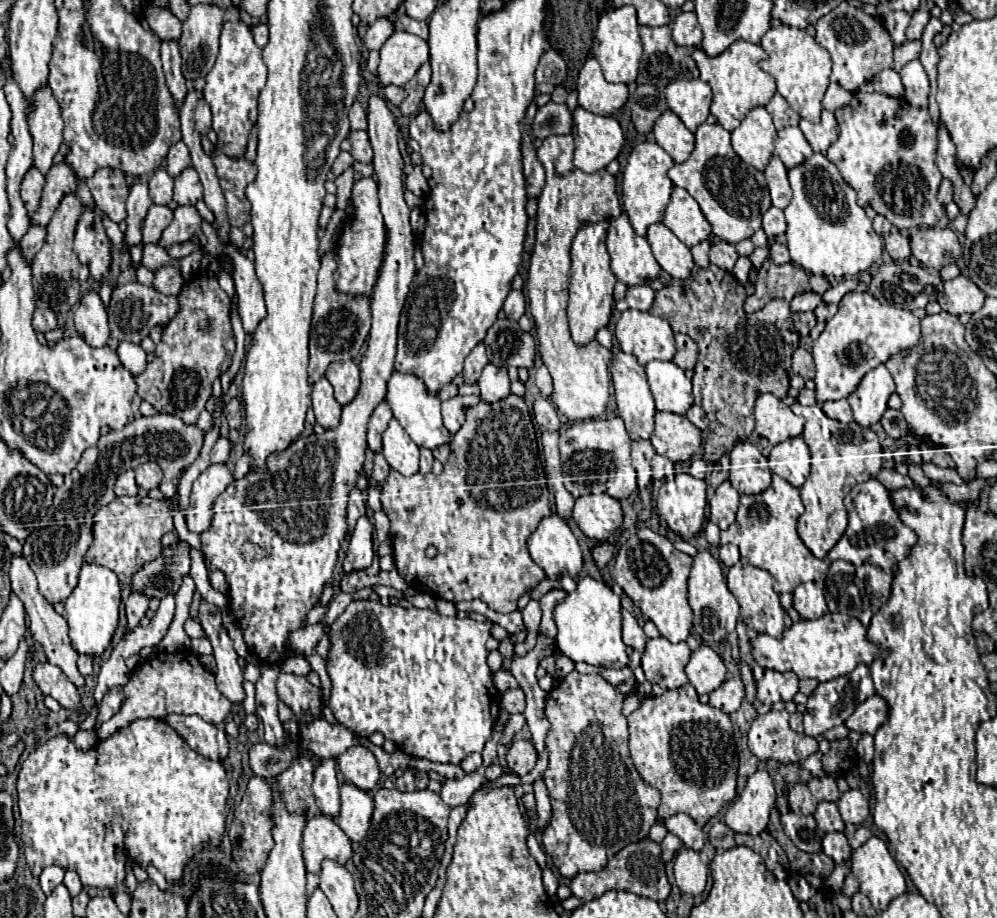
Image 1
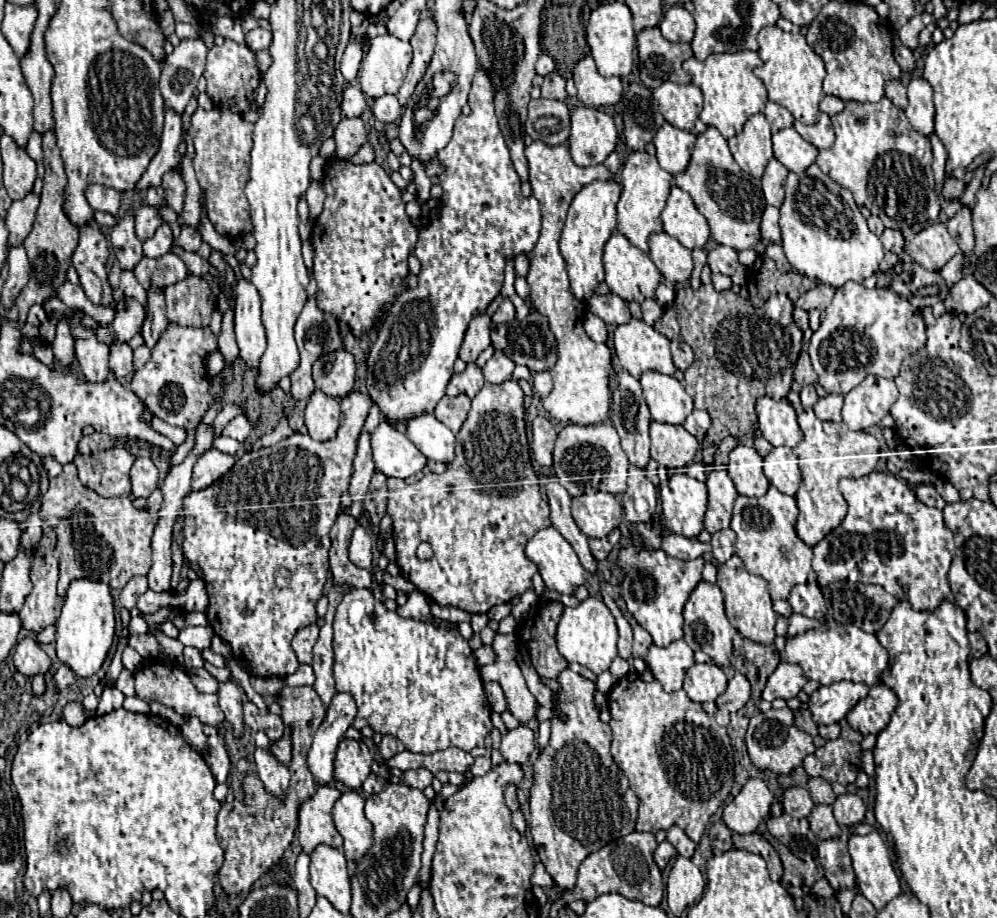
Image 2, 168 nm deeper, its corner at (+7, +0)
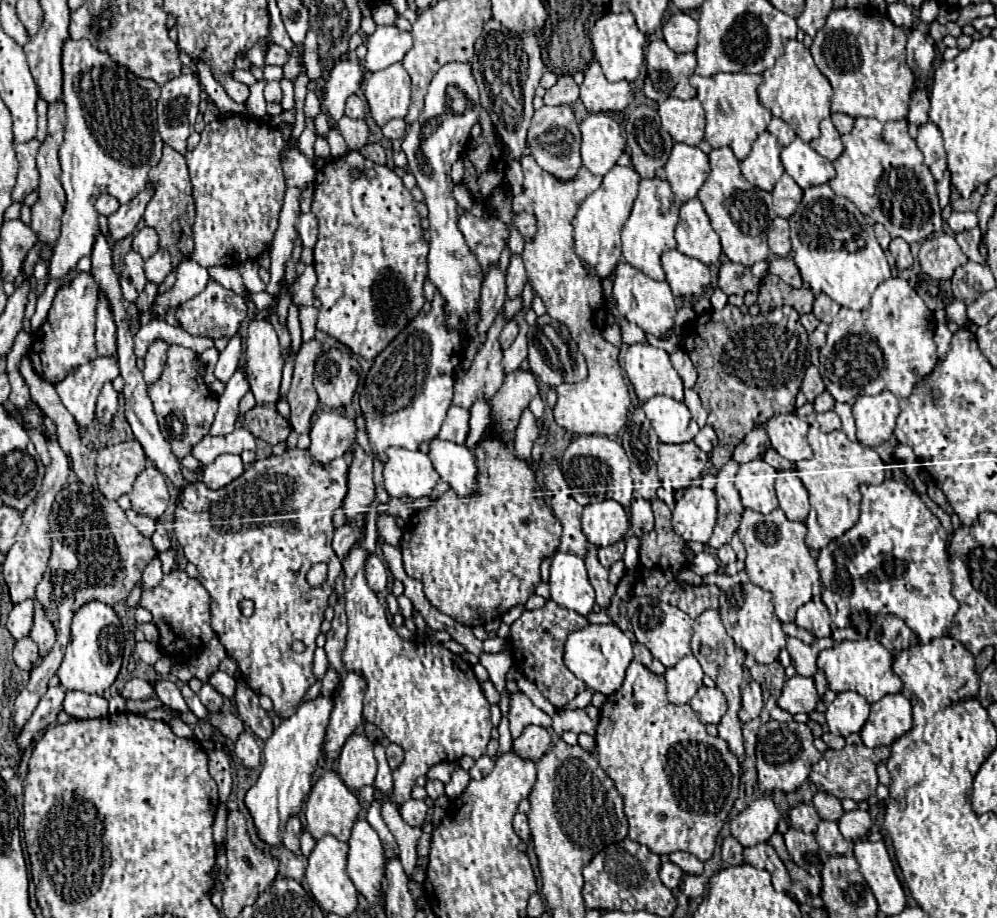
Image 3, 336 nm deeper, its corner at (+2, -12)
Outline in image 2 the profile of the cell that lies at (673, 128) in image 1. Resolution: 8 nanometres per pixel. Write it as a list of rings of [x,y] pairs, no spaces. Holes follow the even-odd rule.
[[[665,122],[659,128],[659,132],[655,134],[653,144],[657,148],[657,160],[659,160],[661,168],[667,170],[669,174],[677,176],[677,174],[685,172],[685,168],[689,166],[691,152],[695,146],[695,134],[679,130]]]

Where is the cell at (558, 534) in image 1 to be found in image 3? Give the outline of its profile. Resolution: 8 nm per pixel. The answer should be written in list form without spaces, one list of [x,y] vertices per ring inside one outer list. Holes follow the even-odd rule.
[[[554,552],[550,558],[550,596],[562,608],[588,614],[594,606],[594,588],[588,582],[586,566],[580,556]]]

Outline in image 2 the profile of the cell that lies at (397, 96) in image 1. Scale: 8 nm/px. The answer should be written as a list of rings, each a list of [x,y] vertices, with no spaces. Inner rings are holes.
[[[381,96],[375,100],[373,104],[373,116],[383,122],[383,124],[389,124],[389,122],[395,122],[399,116],[401,116],[401,106],[397,102],[395,96]]]

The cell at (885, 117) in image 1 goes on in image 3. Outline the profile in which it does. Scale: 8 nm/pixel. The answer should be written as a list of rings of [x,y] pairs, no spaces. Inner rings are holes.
[[[856,118],[856,124],[850,134],[842,136],[844,152],[834,162],[836,176],[828,182],[830,188],[848,198],[864,216],[872,216],[874,222],[880,222],[892,238],[904,238],[908,244],[916,240],[926,240],[934,232],[942,230],[938,194],[936,194],[936,178],[930,168],[924,164],[924,156],[916,146],[916,140],[908,134],[906,120],[896,122],[880,122],[876,118]]]

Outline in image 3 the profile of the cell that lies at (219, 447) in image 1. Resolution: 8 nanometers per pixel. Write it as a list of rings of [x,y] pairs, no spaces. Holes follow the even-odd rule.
[[[250,392],[240,400],[240,406],[238,406],[238,418],[236,418],[236,428],[244,426],[244,414],[246,414],[254,404],[256,404],[256,402],[254,402],[254,396],[252,396]]]

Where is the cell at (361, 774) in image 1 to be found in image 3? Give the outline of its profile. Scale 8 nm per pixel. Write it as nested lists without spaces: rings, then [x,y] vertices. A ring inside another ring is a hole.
[[[352,734],[342,746],[338,758],[338,776],[350,790],[360,790],[362,786],[374,784],[376,758],[372,748],[374,744],[362,734]]]

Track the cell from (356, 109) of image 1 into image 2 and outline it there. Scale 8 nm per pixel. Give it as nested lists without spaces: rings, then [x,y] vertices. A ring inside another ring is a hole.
[[[347,86],[343,90],[343,102],[341,102],[341,110],[345,116],[353,118],[353,116],[361,116],[363,110],[367,108],[367,102],[365,102],[365,96],[361,92],[359,86]]]

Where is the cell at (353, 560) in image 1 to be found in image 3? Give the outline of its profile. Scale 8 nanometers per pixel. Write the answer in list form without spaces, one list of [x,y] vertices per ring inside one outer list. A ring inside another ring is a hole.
[[[370,554],[366,558],[366,580],[368,580],[368,586],[374,590],[374,592],[382,592],[386,588],[386,582],[388,582],[388,570],[384,566],[384,562],[376,556],[376,554]]]

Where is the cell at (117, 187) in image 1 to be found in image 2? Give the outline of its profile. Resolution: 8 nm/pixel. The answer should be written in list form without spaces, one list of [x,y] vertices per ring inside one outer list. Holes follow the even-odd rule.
[[[91,184],[87,188],[87,200],[95,210],[103,210],[109,214],[117,214],[119,210],[119,200],[121,200],[121,192],[113,190],[113,188],[105,188],[99,184]]]

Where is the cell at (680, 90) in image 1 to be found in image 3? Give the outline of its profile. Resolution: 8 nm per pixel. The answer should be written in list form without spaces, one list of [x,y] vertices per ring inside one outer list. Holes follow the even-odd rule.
[[[670,96],[660,104],[658,114],[674,142],[698,146],[704,138],[704,108],[698,98],[680,100]]]

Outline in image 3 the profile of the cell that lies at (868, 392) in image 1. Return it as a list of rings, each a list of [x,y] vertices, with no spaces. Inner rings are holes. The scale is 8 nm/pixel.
[[[890,392],[858,396],[852,406],[852,414],[856,420],[858,442],[864,446],[878,446],[892,438],[900,404],[898,398]]]

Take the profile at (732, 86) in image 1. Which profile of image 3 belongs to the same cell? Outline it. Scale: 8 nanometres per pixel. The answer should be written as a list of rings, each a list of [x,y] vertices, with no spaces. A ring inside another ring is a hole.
[[[718,72],[714,76],[704,78],[694,74],[690,76],[690,84],[696,86],[698,100],[706,110],[706,140],[710,142],[710,146],[712,148],[730,146],[736,158],[744,160],[756,136],[764,132],[772,120],[772,112],[760,104],[756,94],[756,88],[762,84],[762,76],[746,72],[736,72],[736,74]]]

